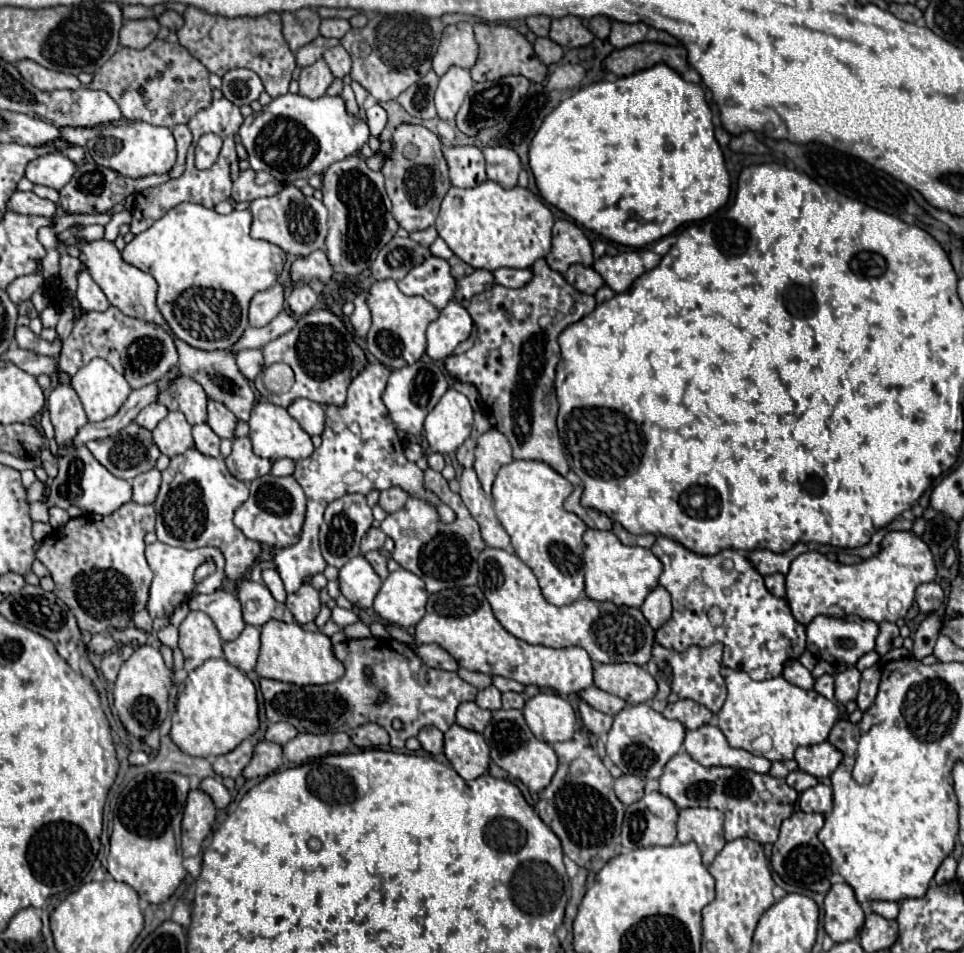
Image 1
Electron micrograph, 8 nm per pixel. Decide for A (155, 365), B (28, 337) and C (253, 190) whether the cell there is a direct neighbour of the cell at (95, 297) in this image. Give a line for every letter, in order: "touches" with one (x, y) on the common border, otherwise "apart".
A: touches (97, 310)
B: apart
C: apart

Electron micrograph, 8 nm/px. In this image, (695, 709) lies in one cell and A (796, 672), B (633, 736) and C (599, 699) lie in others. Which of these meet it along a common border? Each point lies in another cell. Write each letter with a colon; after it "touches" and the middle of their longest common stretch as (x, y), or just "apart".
A: apart
B: touches (674, 719)
C: apart

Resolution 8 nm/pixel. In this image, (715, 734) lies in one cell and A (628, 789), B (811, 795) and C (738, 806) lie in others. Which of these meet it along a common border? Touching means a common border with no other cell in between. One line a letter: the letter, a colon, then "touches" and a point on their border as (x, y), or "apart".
A: apart
B: apart
C: touches (722, 765)

